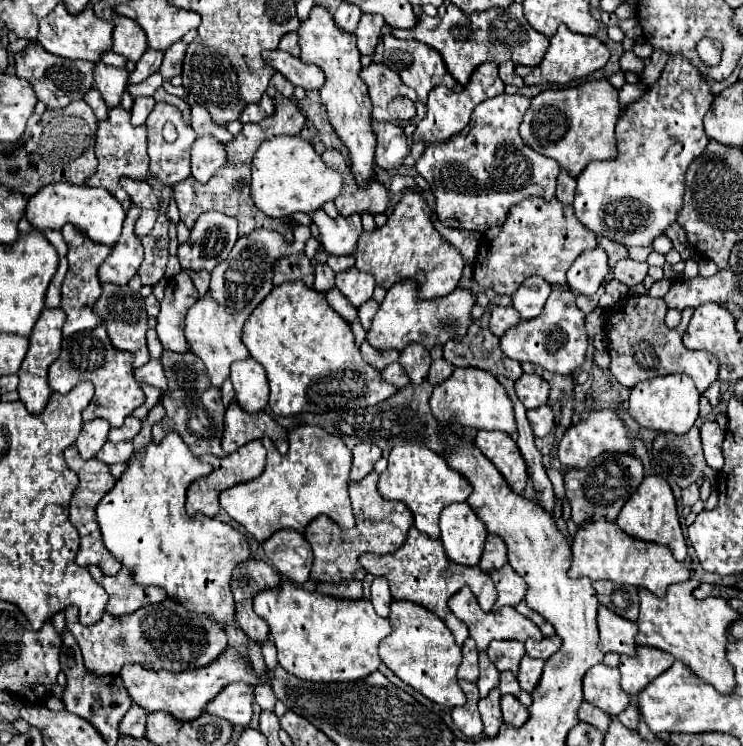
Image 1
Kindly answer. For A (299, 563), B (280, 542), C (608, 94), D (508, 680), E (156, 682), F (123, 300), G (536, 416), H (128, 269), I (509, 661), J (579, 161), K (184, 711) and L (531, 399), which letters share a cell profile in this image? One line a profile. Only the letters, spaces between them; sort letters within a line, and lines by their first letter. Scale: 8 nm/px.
A B
C J
D
E K
F
G
H
I
L

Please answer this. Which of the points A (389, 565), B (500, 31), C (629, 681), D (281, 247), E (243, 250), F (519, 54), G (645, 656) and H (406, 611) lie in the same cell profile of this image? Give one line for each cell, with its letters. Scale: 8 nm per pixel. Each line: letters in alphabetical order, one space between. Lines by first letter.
A
B F
C G
D E
H

